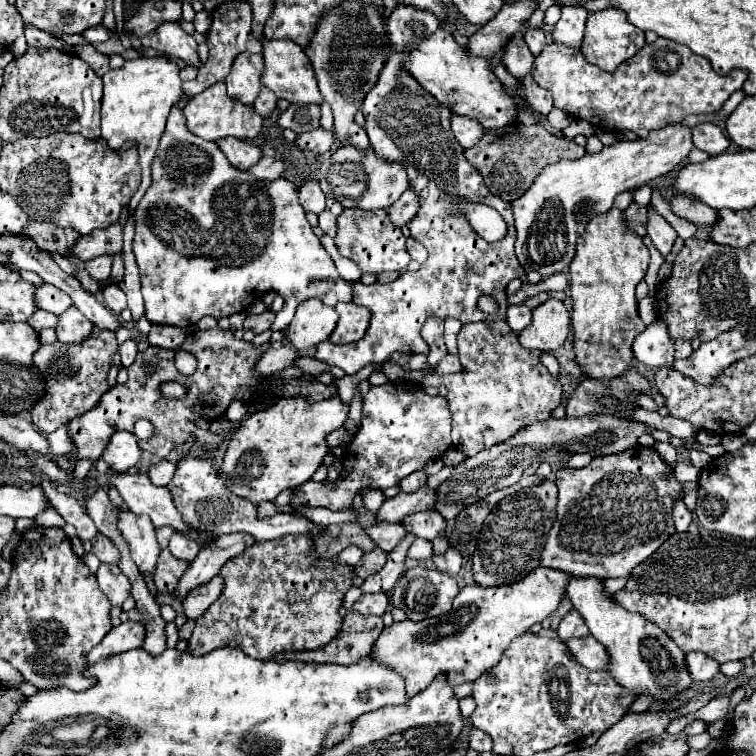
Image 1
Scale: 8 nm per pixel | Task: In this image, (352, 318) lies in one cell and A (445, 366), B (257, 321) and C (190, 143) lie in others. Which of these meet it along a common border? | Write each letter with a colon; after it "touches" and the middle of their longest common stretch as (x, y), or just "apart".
A: apart
B: apart
C: touches (341, 302)

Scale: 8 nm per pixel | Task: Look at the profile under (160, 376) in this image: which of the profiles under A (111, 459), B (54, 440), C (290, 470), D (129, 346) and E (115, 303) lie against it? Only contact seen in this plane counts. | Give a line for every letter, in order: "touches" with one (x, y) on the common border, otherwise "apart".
A: touches (110, 439)
B: touches (69, 438)
C: touches (307, 400)
D: touches (134, 361)
E: apart

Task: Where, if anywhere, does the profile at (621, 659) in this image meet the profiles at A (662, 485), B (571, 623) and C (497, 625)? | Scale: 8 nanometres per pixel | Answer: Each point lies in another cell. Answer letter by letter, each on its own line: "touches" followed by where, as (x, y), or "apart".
A: touches (589, 576)
B: touches (584, 621)
C: touches (566, 585)

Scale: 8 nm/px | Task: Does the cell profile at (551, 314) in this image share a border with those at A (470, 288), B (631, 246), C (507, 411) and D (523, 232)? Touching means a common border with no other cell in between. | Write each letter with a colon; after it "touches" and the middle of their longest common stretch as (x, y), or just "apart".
A: apart
B: touches (571, 322)
C: touches (525, 346)
D: apart

